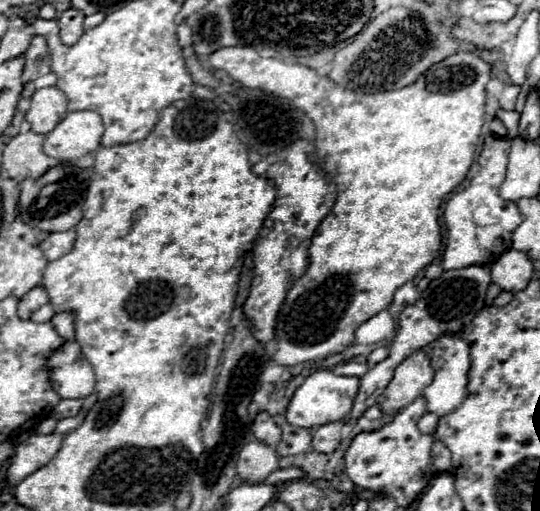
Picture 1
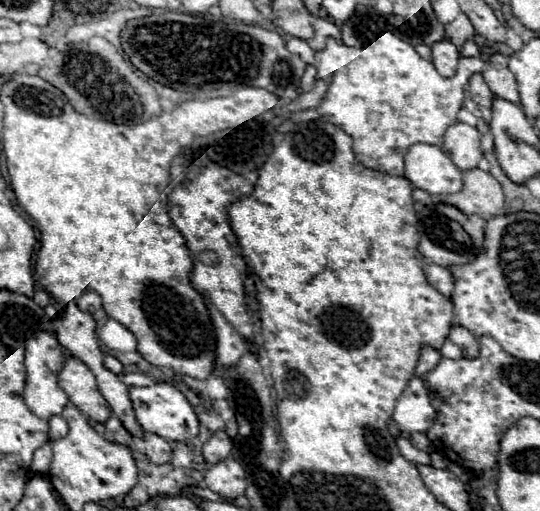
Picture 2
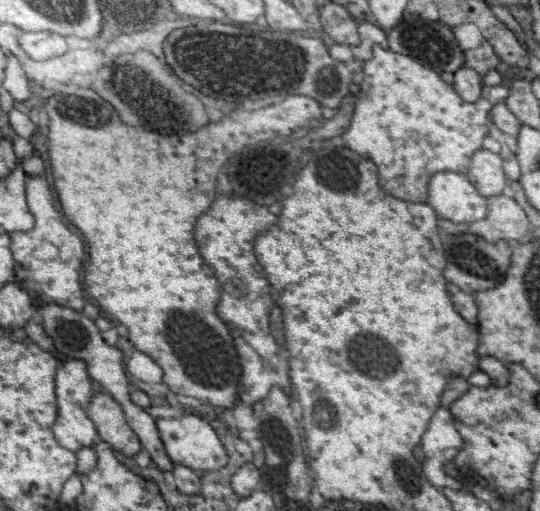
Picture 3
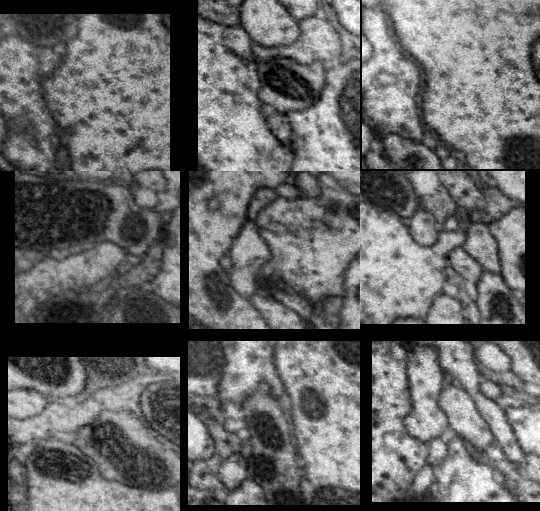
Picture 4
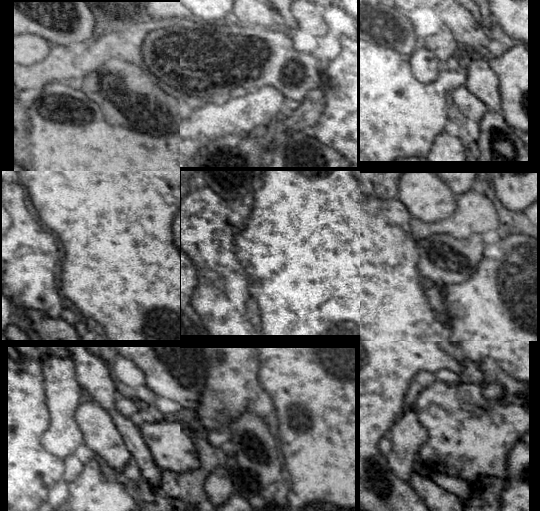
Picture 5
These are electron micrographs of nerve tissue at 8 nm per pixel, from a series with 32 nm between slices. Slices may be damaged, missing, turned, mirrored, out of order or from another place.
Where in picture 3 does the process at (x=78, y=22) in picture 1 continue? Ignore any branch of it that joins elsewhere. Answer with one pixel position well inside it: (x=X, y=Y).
(x=467, y=83)

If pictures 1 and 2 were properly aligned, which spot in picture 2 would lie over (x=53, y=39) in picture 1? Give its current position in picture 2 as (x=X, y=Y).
(x=462, y=73)

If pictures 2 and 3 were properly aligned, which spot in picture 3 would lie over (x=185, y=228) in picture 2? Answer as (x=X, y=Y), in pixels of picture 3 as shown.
(x=212, y=258)

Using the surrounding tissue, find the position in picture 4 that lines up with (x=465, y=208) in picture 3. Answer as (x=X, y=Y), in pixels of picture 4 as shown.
(x=279, y=29)

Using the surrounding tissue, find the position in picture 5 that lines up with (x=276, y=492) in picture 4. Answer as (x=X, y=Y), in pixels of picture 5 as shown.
(x=262, y=505)

